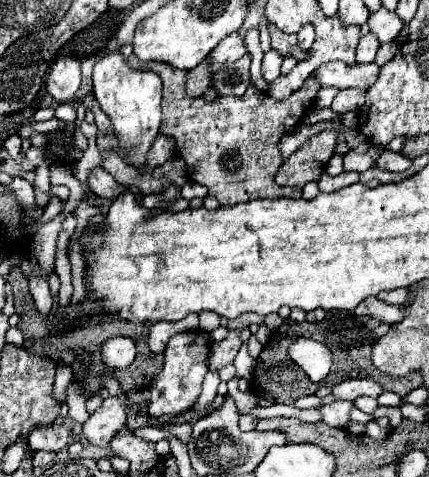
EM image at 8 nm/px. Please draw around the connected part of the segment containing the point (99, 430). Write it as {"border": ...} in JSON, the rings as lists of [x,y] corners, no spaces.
{"border":[[[107,398],[103,406],[89,416],[87,422],[83,422],[83,434],[89,440],[89,444],[105,448],[109,440],[115,436],[119,428],[123,428],[127,422],[125,406],[119,398]]]}

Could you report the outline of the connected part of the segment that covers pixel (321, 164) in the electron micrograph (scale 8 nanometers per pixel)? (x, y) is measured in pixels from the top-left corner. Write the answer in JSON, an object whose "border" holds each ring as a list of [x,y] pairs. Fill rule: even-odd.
{"border":[[[323,130],[311,136],[301,148],[297,148],[275,174],[279,186],[299,186],[303,188],[311,180],[319,180],[333,156],[337,144],[337,134],[333,130]]]}

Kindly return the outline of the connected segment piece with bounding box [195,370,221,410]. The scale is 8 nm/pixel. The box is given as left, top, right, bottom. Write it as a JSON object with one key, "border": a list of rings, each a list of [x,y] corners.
{"border":[[[209,370],[209,374],[205,376],[205,382],[203,382],[203,392],[199,396],[199,402],[195,404],[195,410],[203,410],[209,402],[213,402],[213,398],[217,396],[217,386],[219,386],[219,374],[217,370]]]}

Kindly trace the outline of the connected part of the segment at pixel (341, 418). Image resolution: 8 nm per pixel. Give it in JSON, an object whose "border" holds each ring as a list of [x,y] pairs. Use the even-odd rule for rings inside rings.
{"border":[[[335,400],[331,404],[325,404],[325,406],[321,406],[323,422],[329,426],[335,426],[335,428],[341,428],[349,422],[351,408],[353,408],[353,402],[345,402],[345,400]]]}

